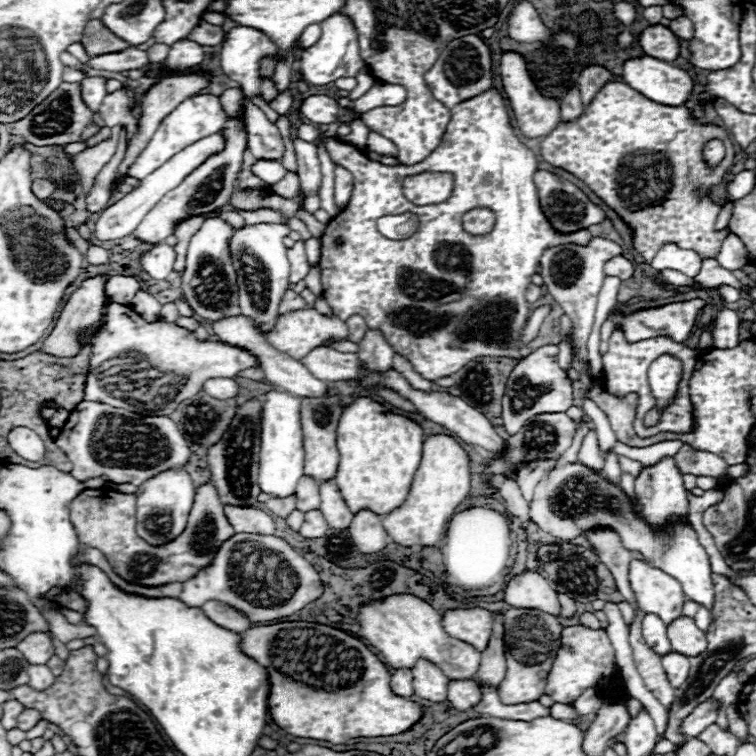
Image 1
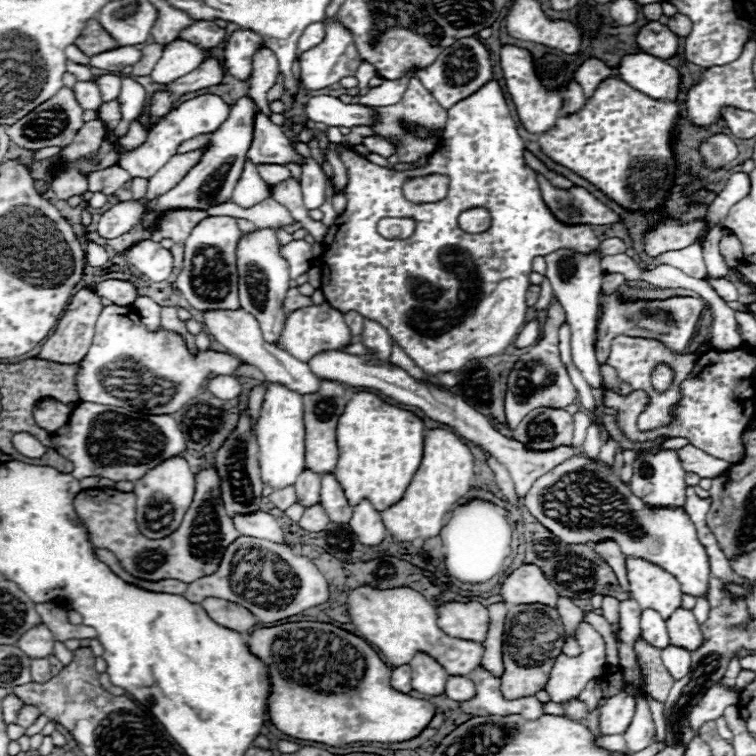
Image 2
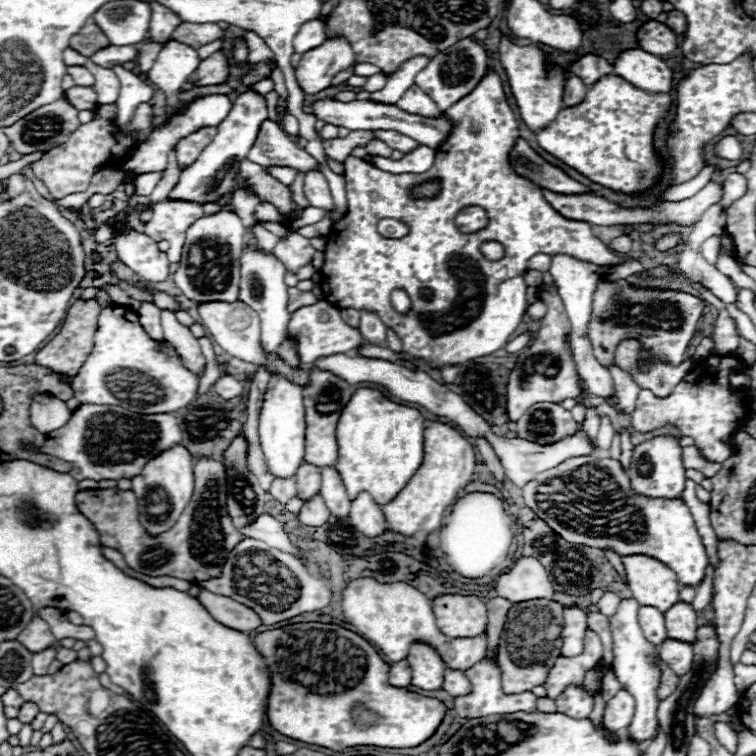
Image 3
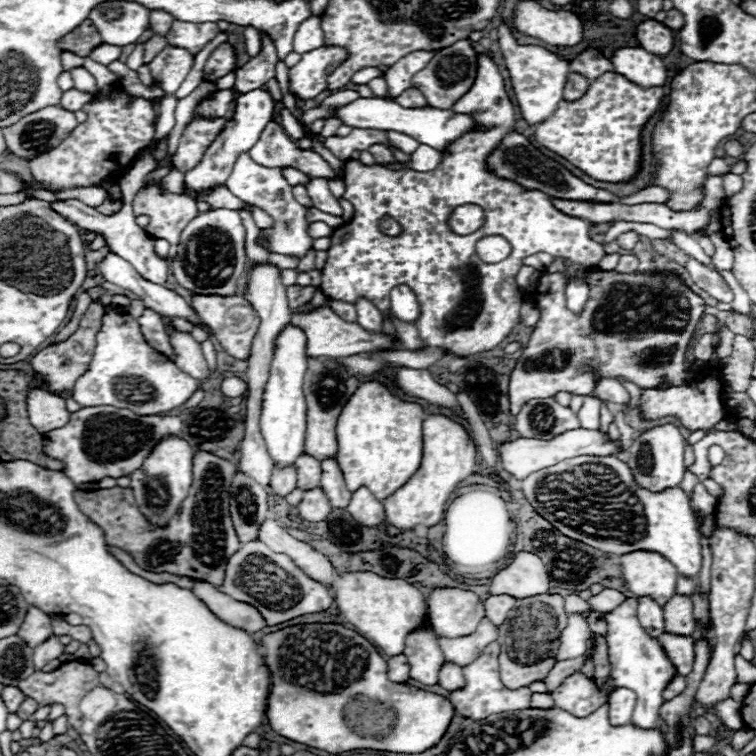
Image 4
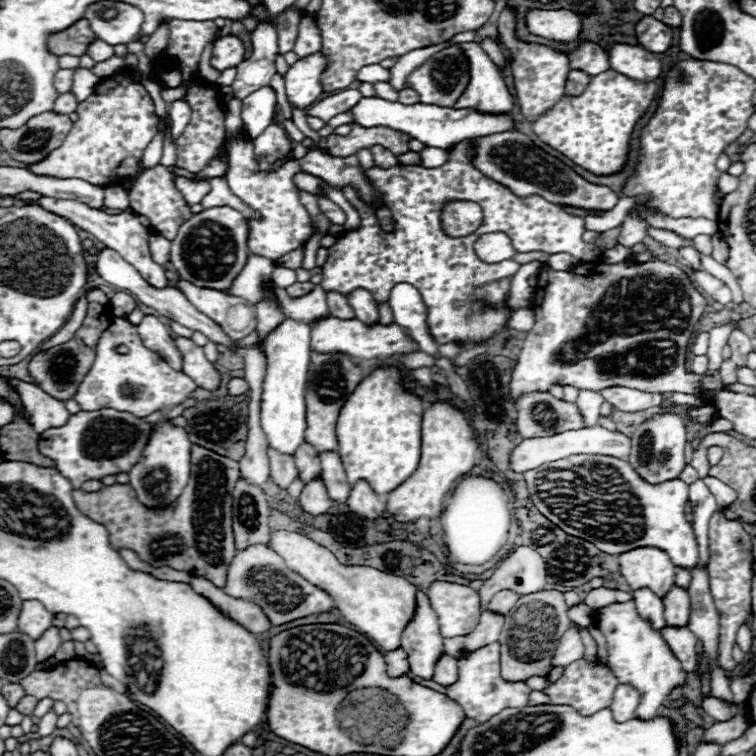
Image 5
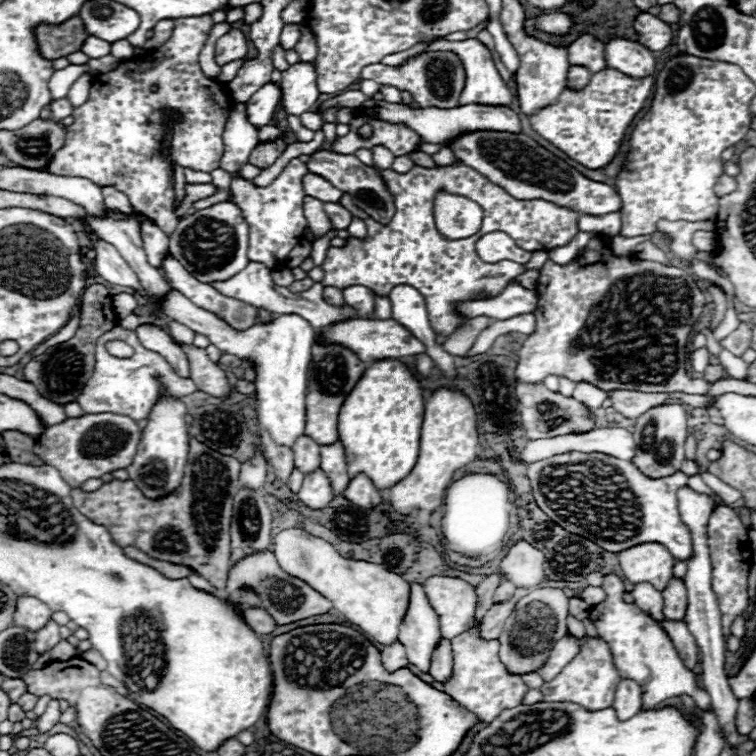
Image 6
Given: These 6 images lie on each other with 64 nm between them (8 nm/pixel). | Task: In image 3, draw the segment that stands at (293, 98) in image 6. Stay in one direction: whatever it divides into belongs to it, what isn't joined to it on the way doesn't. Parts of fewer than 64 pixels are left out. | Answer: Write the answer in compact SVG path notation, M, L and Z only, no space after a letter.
M344 36L328 38L324 44L302 54L300 64L296 66L296 78L306 94L316 94L332 86L332 78L354 66L354 62L356 54Z

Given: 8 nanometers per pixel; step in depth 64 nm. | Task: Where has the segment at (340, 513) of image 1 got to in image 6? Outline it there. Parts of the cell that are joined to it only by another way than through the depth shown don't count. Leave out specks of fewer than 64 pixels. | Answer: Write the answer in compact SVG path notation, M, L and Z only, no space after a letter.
M338 444L338 446L324 446L324 448L320 446L320 458L322 458L320 468L330 478L332 494L334 496L344 496L350 478L348 478L346 456L344 456L342 444Z

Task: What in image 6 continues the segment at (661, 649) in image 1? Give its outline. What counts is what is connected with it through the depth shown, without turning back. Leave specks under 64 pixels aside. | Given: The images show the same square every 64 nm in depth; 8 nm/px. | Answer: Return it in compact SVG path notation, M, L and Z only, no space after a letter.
M638 584L634 586L632 590L632 596L634 596L634 604L650 614L656 622L664 622L664 614L662 614L662 594L658 590L654 590L654 586L650 584Z

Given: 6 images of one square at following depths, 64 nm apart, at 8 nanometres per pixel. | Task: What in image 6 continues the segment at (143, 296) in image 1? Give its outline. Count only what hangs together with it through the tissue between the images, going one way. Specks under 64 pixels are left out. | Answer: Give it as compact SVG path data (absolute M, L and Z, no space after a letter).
M146 322L146 324L142 324L142 326L136 328L136 336L138 336L138 340L142 342L144 348L148 348L152 352L158 352L160 356L164 356L170 362L170 366L180 376L184 376L184 378L188 376L188 358L186 358L186 354L182 352L182 348L172 340L172 336L166 330L158 328L152 322Z

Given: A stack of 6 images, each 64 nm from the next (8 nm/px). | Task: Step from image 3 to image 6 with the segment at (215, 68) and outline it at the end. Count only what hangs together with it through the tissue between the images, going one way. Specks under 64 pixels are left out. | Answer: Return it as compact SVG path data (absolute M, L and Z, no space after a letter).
M230 30L228 34L224 34L218 42L216 42L216 64L224 66L228 62L240 60L244 58L248 52L248 44L246 38L240 30Z

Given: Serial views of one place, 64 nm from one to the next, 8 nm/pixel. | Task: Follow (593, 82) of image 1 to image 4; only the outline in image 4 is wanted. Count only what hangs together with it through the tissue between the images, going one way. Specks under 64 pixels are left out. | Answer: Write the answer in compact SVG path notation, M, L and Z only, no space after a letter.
M590 48L590 50L584 50L582 54L578 54L570 62L570 72L582 74L588 80L596 80L598 76L602 76L606 72L614 72L614 68L608 58L604 58L598 50Z

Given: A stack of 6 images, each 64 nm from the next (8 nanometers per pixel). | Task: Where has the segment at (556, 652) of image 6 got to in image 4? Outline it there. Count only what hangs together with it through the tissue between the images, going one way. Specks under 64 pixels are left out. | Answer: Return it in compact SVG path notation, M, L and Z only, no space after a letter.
M574 612L568 614L568 626L560 634L560 648L556 654L556 660L566 660L566 658L576 658L586 652L586 640L590 638L590 628L588 622L582 618L582 614Z

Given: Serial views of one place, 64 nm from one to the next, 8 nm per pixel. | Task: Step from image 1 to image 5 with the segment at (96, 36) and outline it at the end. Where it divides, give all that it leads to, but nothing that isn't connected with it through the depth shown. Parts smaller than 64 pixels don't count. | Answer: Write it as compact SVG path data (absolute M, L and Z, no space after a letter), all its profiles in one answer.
M86 20L76 22L70 26L70 30L64 30L62 34L54 34L50 38L48 46L50 52L62 56L62 54L72 54L72 56L82 56L86 54L86 48L96 40L96 34L90 30L90 24Z

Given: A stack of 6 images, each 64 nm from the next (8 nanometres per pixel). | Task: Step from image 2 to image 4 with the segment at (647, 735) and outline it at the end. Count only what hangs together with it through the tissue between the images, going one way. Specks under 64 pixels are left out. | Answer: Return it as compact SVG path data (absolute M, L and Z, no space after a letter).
M636 598L624 600L618 608L608 612L606 624L608 624L608 654L610 654L610 678L614 678L616 686L628 688L636 692L636 708L632 714L632 724L642 730L656 728L658 722L658 708L662 706L662 690L670 682L670 678L676 674L674 666L666 658L662 646L658 640L650 638L644 628L638 622L636 616Z

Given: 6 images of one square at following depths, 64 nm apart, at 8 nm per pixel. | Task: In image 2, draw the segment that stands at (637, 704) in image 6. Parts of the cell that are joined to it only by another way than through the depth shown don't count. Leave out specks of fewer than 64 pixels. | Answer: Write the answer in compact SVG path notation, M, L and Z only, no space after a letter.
M620 692L608 698L600 708L600 734L622 734L634 716L634 698Z

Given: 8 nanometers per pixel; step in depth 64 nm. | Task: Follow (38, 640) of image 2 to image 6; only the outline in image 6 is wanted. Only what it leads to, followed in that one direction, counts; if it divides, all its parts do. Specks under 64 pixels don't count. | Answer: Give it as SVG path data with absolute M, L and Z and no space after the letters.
M20 596L18 610L14 614L14 624L38 632L40 628L44 628L50 622L50 616L52 616L52 612L44 602L40 602L38 598Z

